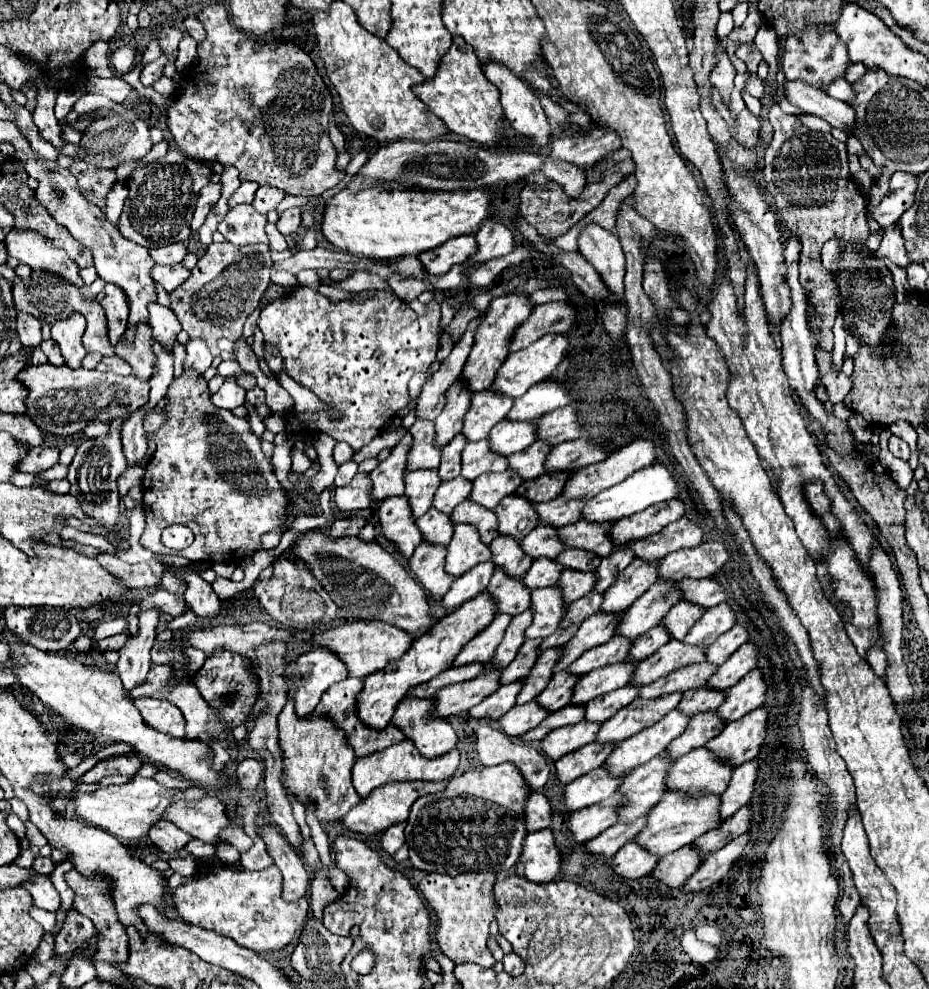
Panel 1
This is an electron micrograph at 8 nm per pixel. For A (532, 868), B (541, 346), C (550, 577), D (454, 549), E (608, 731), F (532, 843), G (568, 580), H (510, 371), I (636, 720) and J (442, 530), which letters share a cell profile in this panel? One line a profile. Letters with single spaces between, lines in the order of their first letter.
A F
B H
C
D
E I
G
J

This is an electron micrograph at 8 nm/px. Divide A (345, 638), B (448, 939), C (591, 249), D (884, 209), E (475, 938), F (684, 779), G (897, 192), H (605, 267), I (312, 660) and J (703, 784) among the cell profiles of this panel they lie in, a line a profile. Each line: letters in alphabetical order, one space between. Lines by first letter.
A
B E
C H
D G
F J
I

